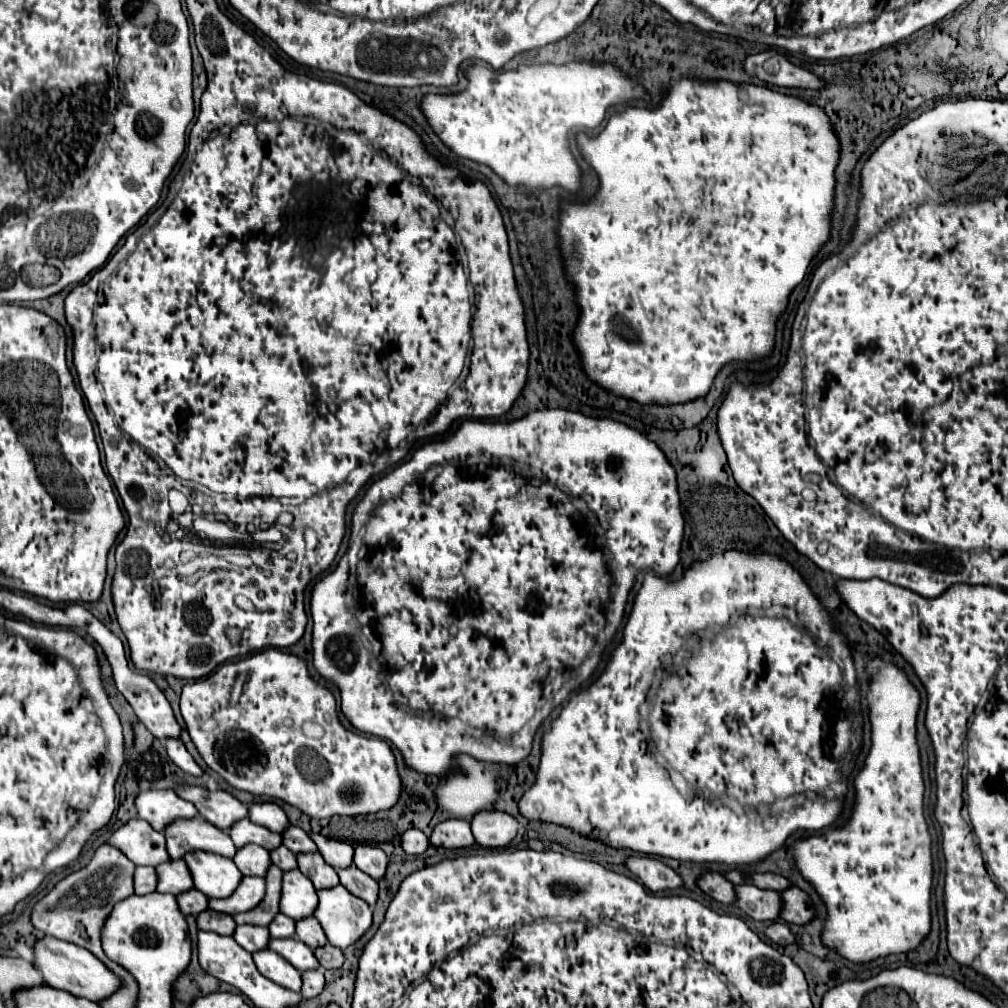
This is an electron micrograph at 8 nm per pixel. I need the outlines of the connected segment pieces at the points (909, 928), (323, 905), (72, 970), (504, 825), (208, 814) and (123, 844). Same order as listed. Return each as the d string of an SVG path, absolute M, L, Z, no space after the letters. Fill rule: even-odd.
M869 659L871 677L869 719L871 719L871 751L865 767L855 779L857 805L853 817L843 829L827 831L821 837L807 837L795 843L795 863L801 875L815 887L827 905L827 923L823 943L855 963L865 963L891 953L907 953L915 949L931 929L931 837L923 817L923 775L919 747L915 739L915 719L919 711L919 693L907 675L893 663Z
M341 885L319 891L319 907L315 917L321 923L329 943L339 949L353 945L373 923L369 905Z
M45 937L35 943L35 965L51 987L63 989L75 997L91 999L95 1003L111 997L113 991L121 987L121 979L115 977L113 971L109 971L91 951L55 937Z
M481 811L471 821L475 843L487 849L509 845L517 835L519 823L503 811Z
M185 785L185 787L177 787L175 793L179 793L183 799L191 801L199 809L199 815L203 819L207 819L209 823L213 823L215 827L219 827L227 833L239 819L245 819L249 815L247 805L243 805L231 793L221 791L221 789L211 793L209 789L203 789L203 787Z
M131 819L123 827L119 827L111 839L107 841L121 849L135 865L151 865L157 867L159 863L169 863L171 857L167 855L165 835L155 831L143 819Z

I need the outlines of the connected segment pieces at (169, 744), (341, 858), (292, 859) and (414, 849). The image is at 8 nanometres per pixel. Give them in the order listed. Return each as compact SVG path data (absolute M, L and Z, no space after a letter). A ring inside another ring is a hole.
M167 739L165 741L165 749L167 749L167 755L171 757L171 761L185 773L193 775L193 777L201 777L203 775L203 769L193 761L193 757L187 753L185 745L181 739Z
M319 833L311 835L311 839L317 843L319 853L323 855L323 859L331 867L345 869L345 867L353 865L353 845L341 843L341 841L335 841L335 839L327 839L327 837L319 835Z
M279 847L279 849L271 851L271 859L283 871L297 869L297 855L293 851L287 851L287 847Z
M409 829L403 833L403 839L401 839L401 847L405 849L405 853L409 855L421 855L427 851L429 847L429 839L423 831L419 829Z

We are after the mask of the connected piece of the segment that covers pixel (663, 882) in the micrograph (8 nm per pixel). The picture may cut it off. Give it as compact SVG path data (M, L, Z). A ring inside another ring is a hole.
M633 855L627 859L627 869L653 893L683 887L683 879L659 859L647 855Z

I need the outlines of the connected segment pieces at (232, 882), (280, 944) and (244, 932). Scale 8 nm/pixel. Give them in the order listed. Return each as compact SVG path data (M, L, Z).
M193 851L185 857L185 861L193 875L195 889L207 897L223 899L231 895L243 879L243 873L231 859L223 859L213 853Z
M271 939L269 949L285 957L295 969L299 971L309 971L309 969L319 969L319 961L313 955L313 949L301 943L299 939Z
M239 925L239 927L235 929L233 939L235 939L243 949L247 949L249 953L255 953L255 951L267 949L267 941L271 939L271 935L269 935L267 927Z

